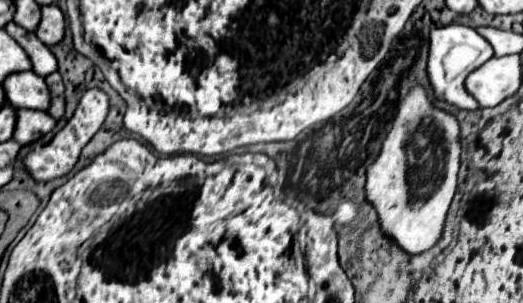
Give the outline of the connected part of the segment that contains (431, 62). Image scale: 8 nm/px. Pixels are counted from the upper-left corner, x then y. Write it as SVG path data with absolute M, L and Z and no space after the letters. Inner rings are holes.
M450 24L450 26L432 30L430 56L428 56L428 78L434 88L434 96L440 100L446 100L458 108L464 108L464 110L478 110L480 104L466 92L464 80L470 72L474 72L478 66L482 66L492 56L494 56L492 46L480 34L476 34L476 30L470 26Z

